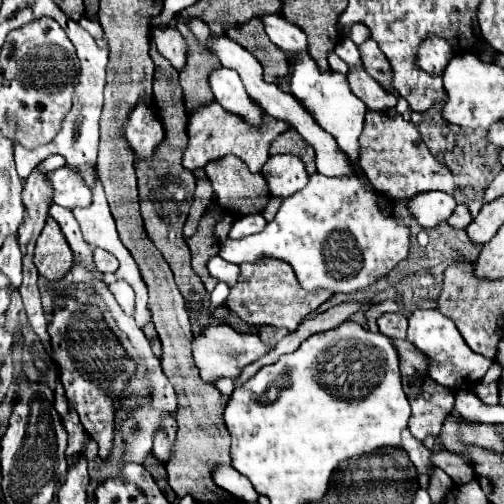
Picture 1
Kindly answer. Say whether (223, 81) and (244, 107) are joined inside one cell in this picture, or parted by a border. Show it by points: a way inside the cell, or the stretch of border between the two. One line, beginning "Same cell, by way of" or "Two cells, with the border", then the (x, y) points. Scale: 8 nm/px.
Same cell, by way of (232, 94)

